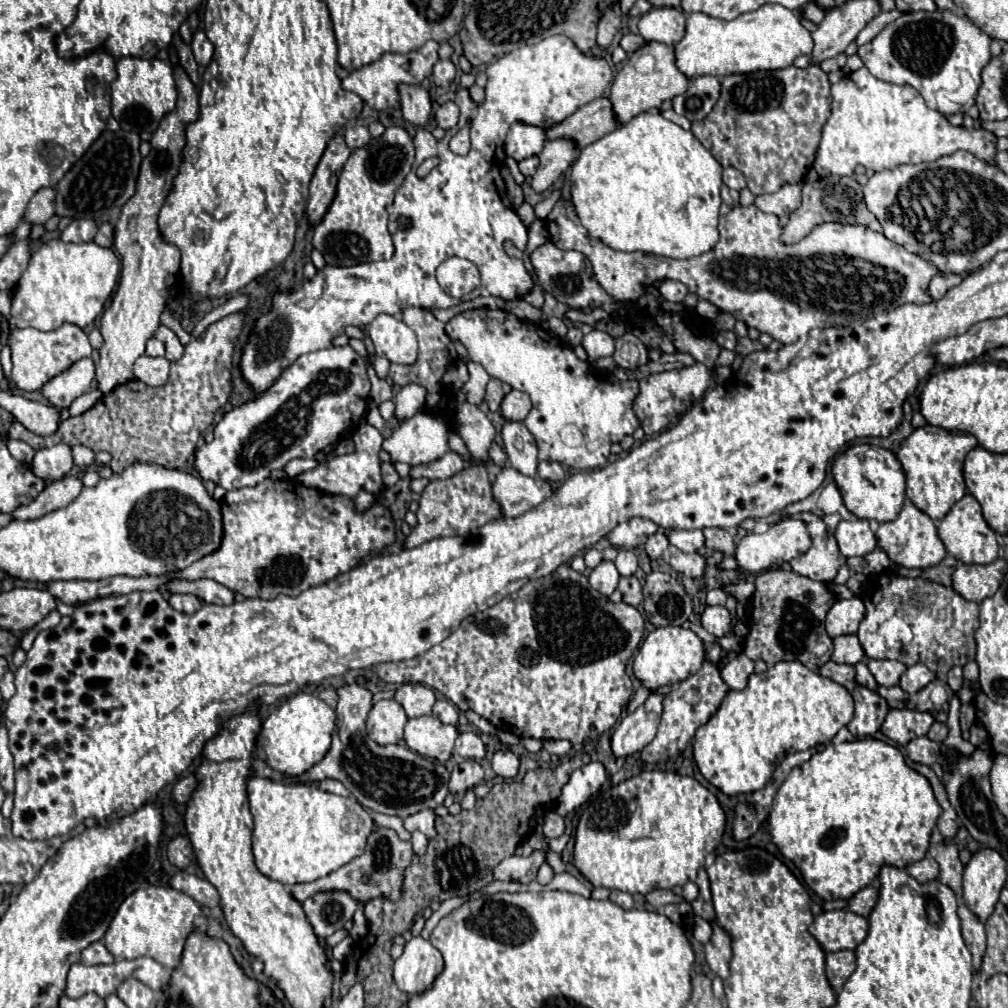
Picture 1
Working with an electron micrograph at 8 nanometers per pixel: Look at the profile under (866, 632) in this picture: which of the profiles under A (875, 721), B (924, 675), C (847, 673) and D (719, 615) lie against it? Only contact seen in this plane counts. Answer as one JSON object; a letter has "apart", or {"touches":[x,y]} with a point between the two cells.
{"A":"apart","B":{"touches":[925,666]},"C":"apart","D":"apart"}

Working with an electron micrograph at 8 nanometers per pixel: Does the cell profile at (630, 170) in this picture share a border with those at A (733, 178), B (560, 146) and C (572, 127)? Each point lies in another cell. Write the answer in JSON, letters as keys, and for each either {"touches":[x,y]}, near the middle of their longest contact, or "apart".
{"A":{"touches":[722,175]},"B":{"touches":[576,158]},"C":{"touches":[601,137]}}

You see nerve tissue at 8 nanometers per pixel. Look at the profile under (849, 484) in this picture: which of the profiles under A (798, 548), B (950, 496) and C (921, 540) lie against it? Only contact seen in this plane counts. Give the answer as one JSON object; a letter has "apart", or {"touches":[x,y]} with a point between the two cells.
{"A":"apart","B":{"touches":[904,473]},"C":{"touches":[896,516]}}

